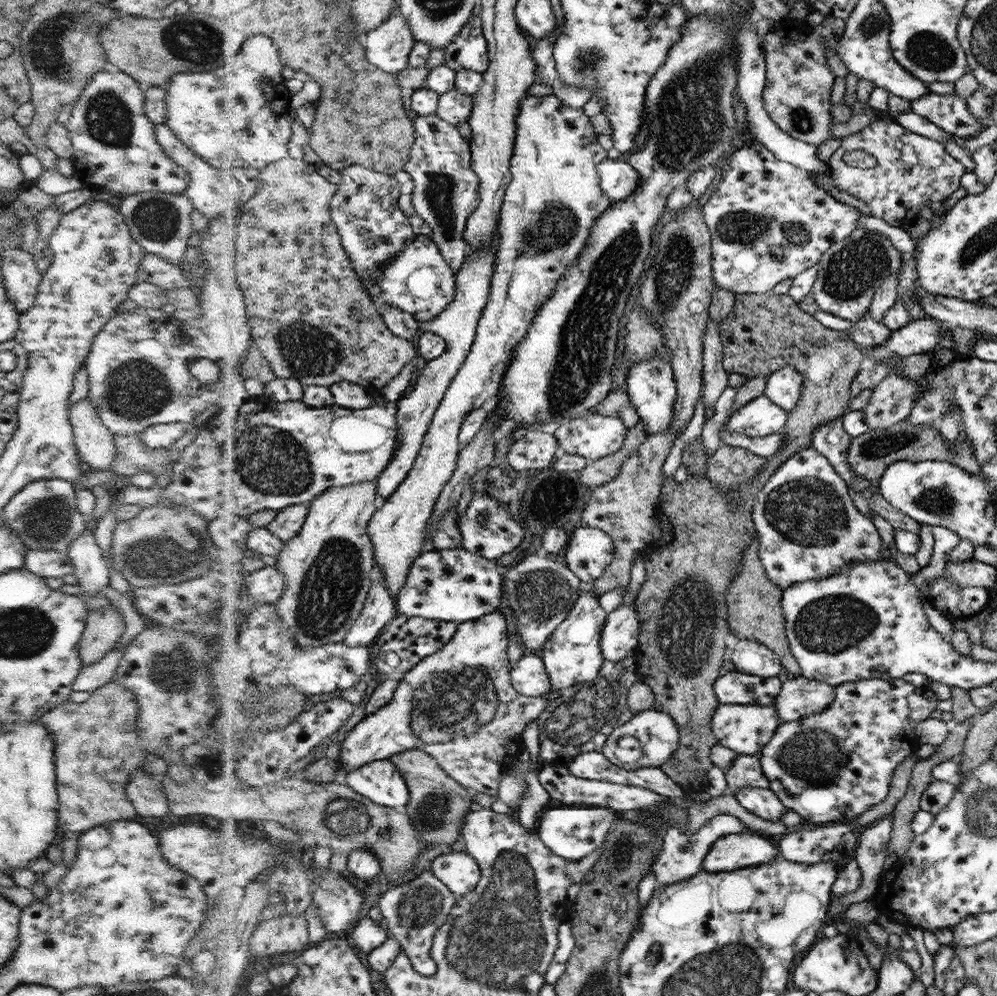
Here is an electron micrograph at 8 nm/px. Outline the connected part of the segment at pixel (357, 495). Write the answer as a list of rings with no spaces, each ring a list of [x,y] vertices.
[[[378,480],[328,489],[326,493],[315,498],[314,502],[310,504],[311,512],[301,533],[296,536],[296,538],[291,538],[286,543],[284,550],[273,560],[273,562],[276,562],[276,566],[281,570],[281,573],[286,574],[288,583],[287,591],[276,603],[279,610],[278,614],[283,618],[283,621],[285,622],[284,626],[293,634],[293,637],[299,645],[302,645],[303,647],[315,647],[345,642],[348,632],[352,630],[356,621],[362,616],[374,584],[373,575],[378,567],[376,547],[371,537],[371,530],[369,529],[371,520],[375,517],[376,513],[378,513],[378,510],[380,510],[380,501],[377,499],[378,492]]]

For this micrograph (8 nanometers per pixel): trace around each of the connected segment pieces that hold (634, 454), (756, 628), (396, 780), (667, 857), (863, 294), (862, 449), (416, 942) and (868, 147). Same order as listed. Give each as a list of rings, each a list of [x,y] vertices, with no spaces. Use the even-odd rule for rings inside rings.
[[[669,431],[649,435],[636,450],[630,452],[614,480],[593,487],[581,520],[585,526],[599,528],[611,535],[616,554],[615,560],[611,562],[603,576],[592,583],[596,596],[626,587],[631,580],[635,553],[648,549],[661,537],[663,530],[657,517],[657,505],[664,484],[662,467],[676,436],[675,432]]]
[[[752,539],[752,546],[747,546],[742,554],[742,570],[730,582],[726,603],[729,610],[729,622],[731,633],[738,638],[747,638],[762,643],[771,648],[785,668],[785,676],[797,676],[802,674],[799,661],[792,654],[790,642],[787,637],[786,616],[783,614],[783,590],[768,578],[764,570],[762,559],[758,558],[758,544],[760,541]]]
[[[380,760],[363,766],[346,777],[346,784],[382,806],[405,810],[411,801],[407,779],[392,760]]]
[[[720,814],[710,819],[698,832],[692,835],[686,835],[681,832],[678,826],[668,825],[665,828],[664,844],[662,851],[656,860],[653,873],[656,874],[658,885],[674,884],[675,882],[683,881],[685,878],[694,877],[702,871],[702,854],[710,852],[715,842],[728,834],[740,834],[747,830],[746,824],[739,818],[728,814]]]
[[[857,228],[851,237],[824,252],[810,294],[822,311],[855,323],[870,310],[870,298],[883,281],[900,272],[904,259],[902,252],[880,232]]]
[[[909,417],[900,422],[894,423],[886,430],[874,429],[866,431],[864,434],[853,437],[846,455],[846,462],[852,472],[860,476],[862,480],[878,481],[887,468],[894,462],[912,461],[920,462],[927,460],[939,460],[954,463],[960,467],[966,468],[972,474],[981,472],[978,461],[975,459],[974,442],[967,438],[966,430],[960,425],[960,441],[954,447],[946,444],[940,436],[940,429],[935,425],[930,426],[914,426]]]
[[[432,869],[419,872],[418,876],[408,883],[402,885],[394,883],[394,886],[377,899],[376,902],[383,910],[394,938],[401,942],[403,952],[412,958],[420,974],[426,976],[438,974],[438,961],[434,954],[431,954],[435,946],[435,934],[446,924],[458,900],[458,895]]]
[[[883,114],[877,115],[868,126],[862,128],[858,133],[844,137],[827,164],[831,170],[834,170],[835,186],[839,190],[863,200],[870,207],[873,217],[885,220],[888,225],[894,227],[898,227],[900,220],[912,218],[926,201],[938,204],[948,198],[954,190],[961,188],[962,176],[967,172],[964,165],[954,159],[941,142],[914,134],[900,126],[890,115]],[[854,150],[863,150],[871,154],[876,159],[876,164],[870,168],[852,166],[846,161],[846,154]]]

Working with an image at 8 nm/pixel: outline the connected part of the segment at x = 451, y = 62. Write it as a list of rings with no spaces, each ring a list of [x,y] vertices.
[[[472,15],[467,25],[454,44],[447,48],[444,64],[457,71],[470,69],[483,73],[490,64],[490,50],[483,34],[482,17]]]

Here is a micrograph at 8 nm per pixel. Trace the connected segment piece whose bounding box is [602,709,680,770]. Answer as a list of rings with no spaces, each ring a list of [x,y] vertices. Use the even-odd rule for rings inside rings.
[[[655,709],[644,710],[638,712],[632,721],[624,722],[620,729],[616,729],[610,737],[610,741],[607,746],[604,746],[602,750],[603,756],[612,764],[622,768],[624,770],[638,770],[638,768],[650,768],[659,767],[664,763],[668,763],[670,758],[679,749],[680,744],[680,732],[679,726],[672,719],[672,716],[668,715],[665,711],[658,711]],[[626,736],[632,736],[640,742],[640,749],[642,749],[642,758],[634,763],[622,763],[616,756],[614,756],[614,749],[616,749],[616,743],[620,738]]]

